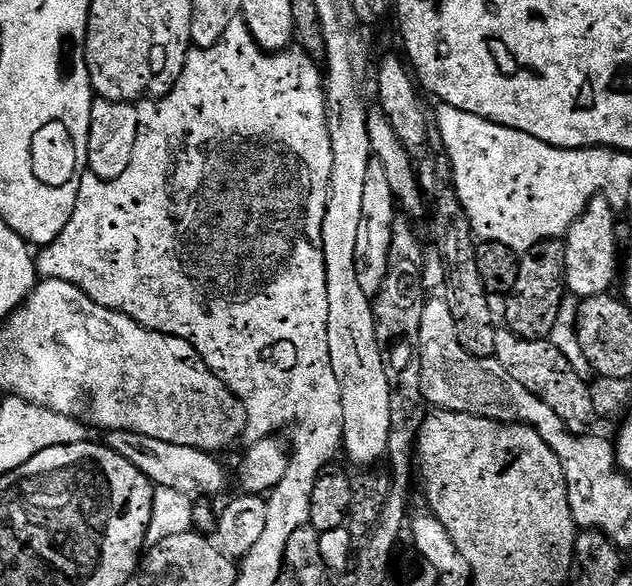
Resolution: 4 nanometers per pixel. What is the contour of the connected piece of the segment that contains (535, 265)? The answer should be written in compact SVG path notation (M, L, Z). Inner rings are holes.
M560 239L544 240L539 242L530 252L521 256L519 266L519 278L515 278L513 291L508 293L505 304L505 320L509 328L517 336L522 336L522 341L532 342L543 340L553 335L553 328L556 325L557 315L560 313L561 303L567 295L565 283L565 245Z

